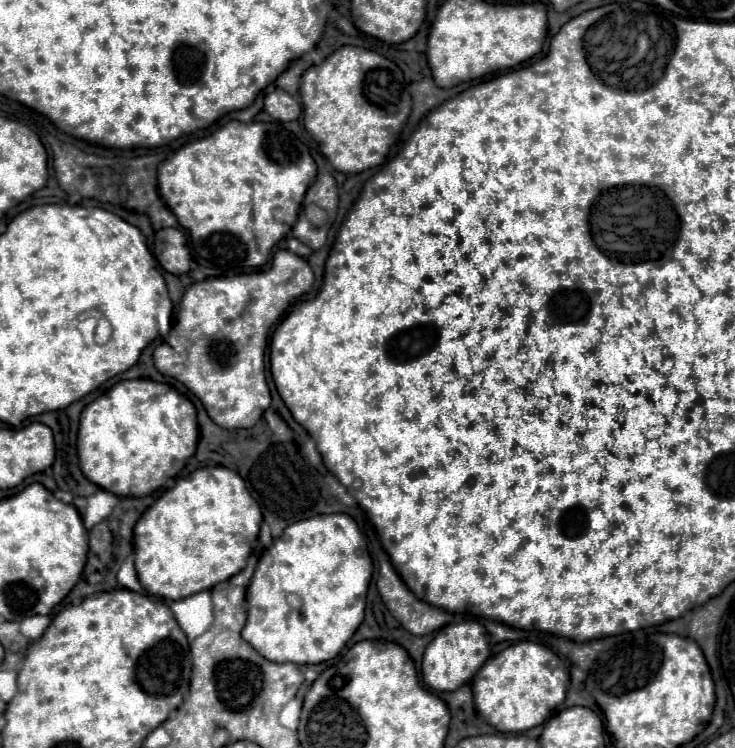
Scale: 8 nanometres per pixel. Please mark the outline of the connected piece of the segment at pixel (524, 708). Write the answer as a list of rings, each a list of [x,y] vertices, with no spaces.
[[[518,642],[492,656],[472,680],[478,714],[500,732],[526,732],[544,724],[566,698],[570,676],[556,652],[544,644]]]

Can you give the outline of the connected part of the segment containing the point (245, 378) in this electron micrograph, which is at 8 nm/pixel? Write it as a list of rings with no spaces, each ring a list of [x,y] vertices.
[[[278,250],[274,254],[274,262],[270,270],[258,270],[250,274],[240,274],[232,278],[206,278],[202,282],[192,284],[180,302],[178,322],[170,332],[170,338],[154,350],[154,364],[164,376],[172,376],[180,380],[192,394],[200,398],[208,416],[222,428],[252,428],[269,408],[272,402],[270,390],[266,383],[264,354],[268,346],[268,330],[276,324],[294,298],[310,292],[314,284],[314,272],[308,262],[290,252]]]

